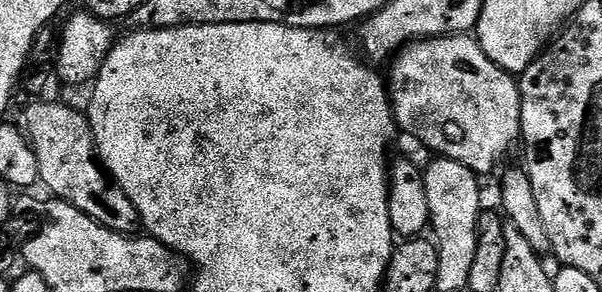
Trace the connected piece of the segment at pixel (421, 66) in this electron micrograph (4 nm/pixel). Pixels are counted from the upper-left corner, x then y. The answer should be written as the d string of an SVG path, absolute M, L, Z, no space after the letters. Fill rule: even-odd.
M471 33L444 34L441 38L417 38L396 51L390 62L391 66L392 71L386 74L386 85L388 97L392 99L392 115L396 118L397 127L403 133L405 130L410 137L417 138L426 149L433 150L431 152L433 155L449 158L450 160L458 160L458 164L470 168L478 176L485 176L484 174L490 173L511 152L512 145L515 142L517 145L521 141L520 117L522 116L522 104L520 103L519 81L502 68L498 68L498 64L494 64L494 60L490 60L490 56L486 56L486 52L482 52L479 41Z

